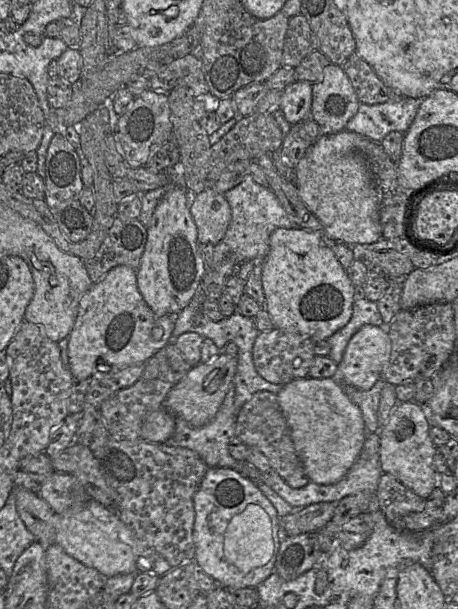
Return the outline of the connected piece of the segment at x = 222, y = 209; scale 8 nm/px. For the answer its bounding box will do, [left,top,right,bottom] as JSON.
[190,187,231,245]

